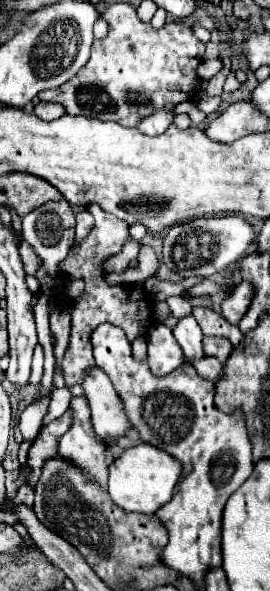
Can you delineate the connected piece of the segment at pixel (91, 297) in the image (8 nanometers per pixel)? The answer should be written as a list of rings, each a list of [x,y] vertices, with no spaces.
[[[91,203],[87,207],[87,211],[95,219],[91,233],[79,243],[77,249],[71,249],[71,253],[59,265],[61,267],[59,275],[61,275],[63,283],[71,283],[75,279],[85,281],[83,293],[77,295],[75,299],[71,299],[71,303],[67,303],[69,313],[71,313],[71,335],[69,335],[69,347],[67,347],[63,363],[61,363],[67,387],[79,385],[83,381],[85,373],[91,367],[95,367],[95,359],[93,359],[93,351],[91,351],[91,333],[101,323],[113,323],[113,325],[121,327],[125,331],[127,339],[133,343],[135,339],[147,335],[153,322],[151,299],[143,284],[109,284],[105,281],[105,273],[103,273],[103,263],[109,257],[117,255],[121,251],[125,239],[129,237],[129,225],[125,221],[117,219],[115,215],[109,215],[107,211],[103,211],[97,203]]]

